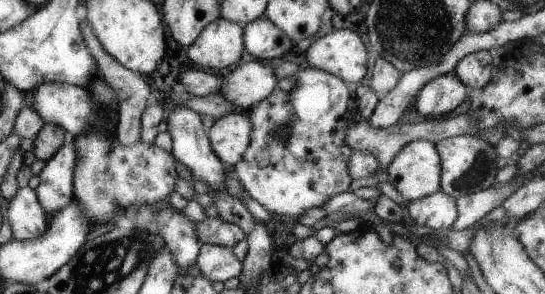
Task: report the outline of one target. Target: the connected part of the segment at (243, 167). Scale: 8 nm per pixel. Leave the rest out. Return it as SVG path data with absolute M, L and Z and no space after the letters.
M300 68L294 75L280 79L277 81L274 90L266 98L254 104L248 111L246 111L249 123L251 124L251 131L249 136L248 146L244 149L240 160L234 164L233 171L235 172L238 181L242 188L248 193L252 200L256 201L262 208L272 214L288 217L298 217L302 215L307 209L314 207L321 207L328 201L341 192L346 192L351 183L350 175L348 174L347 162L350 155L353 153L351 148L345 143L345 136L349 123L345 121L344 114L348 109L348 99L350 98L350 89L348 85L344 84L340 79L335 76L329 75L324 71L317 68Z

